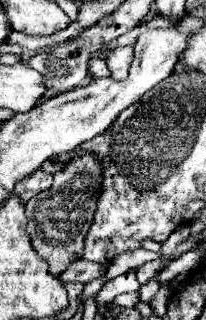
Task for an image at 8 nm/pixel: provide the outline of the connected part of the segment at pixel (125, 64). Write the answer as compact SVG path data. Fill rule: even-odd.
M123 46L123 48L115 48L105 56L105 64L109 68L109 76L117 82L127 78L129 66L133 62L133 46Z

